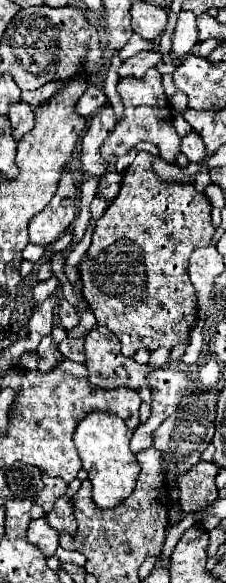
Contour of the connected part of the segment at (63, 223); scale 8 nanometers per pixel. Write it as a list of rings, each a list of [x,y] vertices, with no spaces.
[[[63,170],[55,196],[29,222],[29,242],[49,246],[65,230],[69,230],[79,212],[79,198],[81,194],[77,182],[73,180],[73,172]]]

